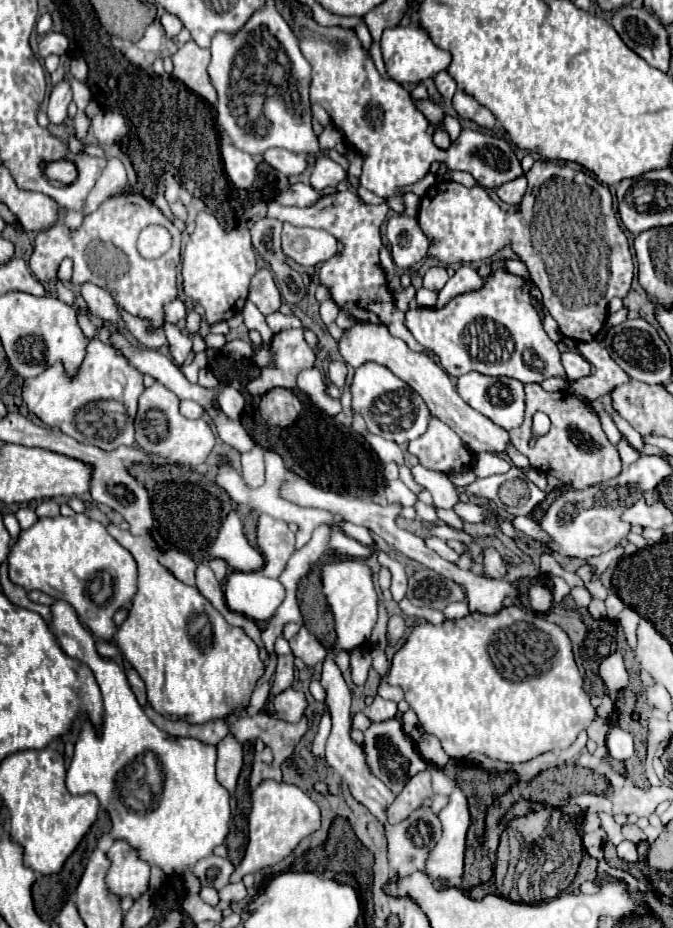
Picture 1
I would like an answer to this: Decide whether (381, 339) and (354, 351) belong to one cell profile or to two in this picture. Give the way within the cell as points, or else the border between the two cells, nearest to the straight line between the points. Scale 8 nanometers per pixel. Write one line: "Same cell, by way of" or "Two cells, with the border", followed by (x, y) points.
Same cell, by way of (367, 341)

